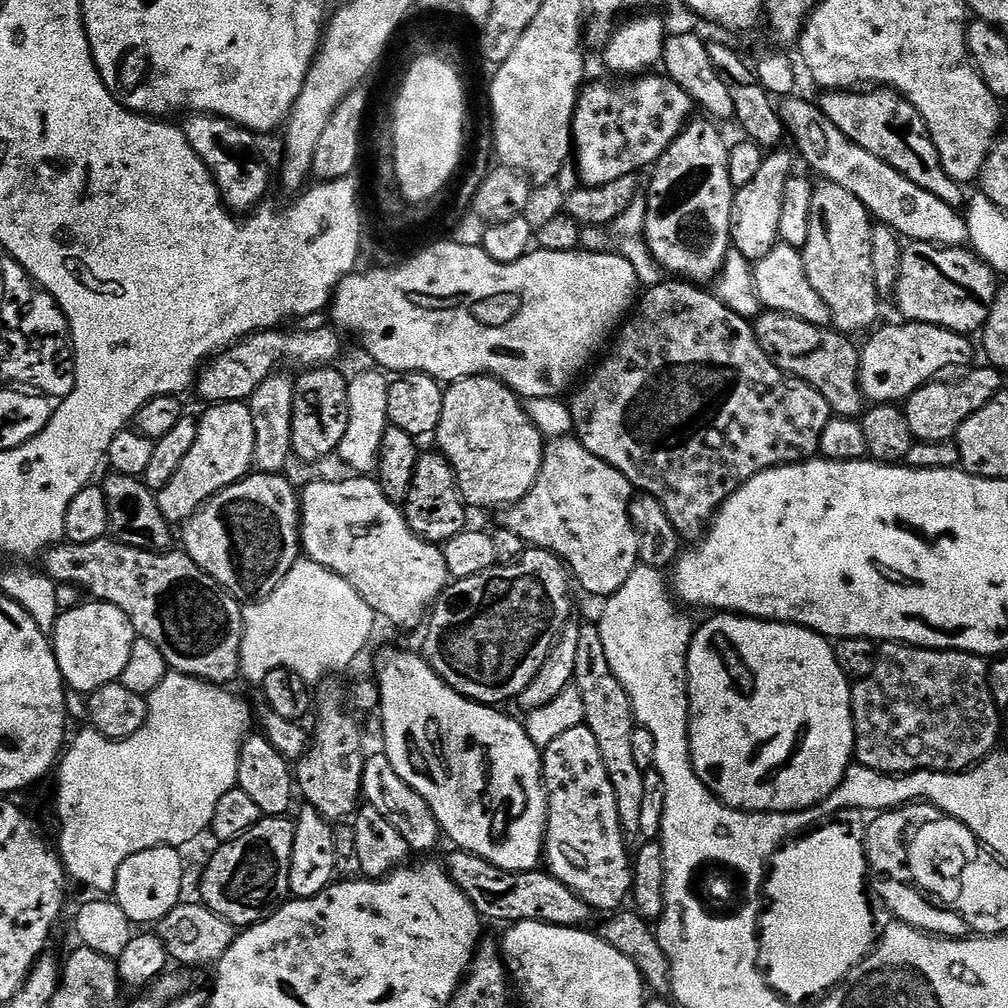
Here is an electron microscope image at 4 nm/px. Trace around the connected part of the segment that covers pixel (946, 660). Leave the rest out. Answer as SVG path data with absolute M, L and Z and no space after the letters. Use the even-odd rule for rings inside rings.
M884 642L879 645L874 674L852 684L852 721L854 722L854 760L859 767L882 772L885 776L907 776L909 772L963 772L979 764L997 751L1000 740L1001 709L996 707L988 685L989 661L973 652L953 652L951 648L914 648L899 642Z

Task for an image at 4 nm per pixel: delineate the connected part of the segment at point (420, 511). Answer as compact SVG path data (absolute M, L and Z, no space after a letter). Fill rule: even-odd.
M438 450L421 451L418 462L414 462L414 482L410 482L410 494L406 494L402 511L410 530L428 544L448 543L450 538L462 534L468 527L469 509L466 507L456 476L448 459Z

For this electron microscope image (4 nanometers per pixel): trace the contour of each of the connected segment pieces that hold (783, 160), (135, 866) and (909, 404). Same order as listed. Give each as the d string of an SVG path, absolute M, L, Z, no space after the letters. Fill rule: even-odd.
M769 151L758 170L758 175L746 182L746 186L735 189L732 193L730 244L751 262L766 258L766 254L770 254L770 250L774 250L774 246L780 243L778 217L782 215L782 194L786 194L786 182L793 171L793 153L784 151Z
M159 847L150 850L142 850L126 862L116 875L116 887L114 899L122 910L126 910L126 918L132 921L133 925L159 924L170 910L174 910L176 904L181 903L180 891L184 888L184 860L175 847Z
M991 366L973 367L963 373L964 380L957 384L940 384L933 382L914 390L902 407L906 422L910 422L910 430L917 441L942 442L955 437L956 431L970 418L970 414L978 414L986 402L990 402L1002 387L1001 373Z

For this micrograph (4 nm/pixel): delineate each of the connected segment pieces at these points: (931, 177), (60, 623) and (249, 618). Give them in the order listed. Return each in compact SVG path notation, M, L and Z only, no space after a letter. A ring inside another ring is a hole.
M876 86L871 90L828 90L823 95L818 100L822 114L826 114L826 118L830 118L850 142L862 146L862 150L874 154L874 158L882 158L882 162L910 178L914 186L930 190L934 198L942 198L942 202L951 208L959 209L965 203L965 189L946 174L922 114L918 114L918 110L914 110L911 102L899 92Z
M87 602L80 604L77 608L61 611L60 617L56 619L56 626L50 633L52 649L58 662L58 670L62 674L65 685L76 692L90 694L107 684L119 681L122 670L126 670L126 662L130 658L130 646L134 646L137 634L130 618L118 610L118 606L101 604L99 602Z
M301 558L290 574L282 578L274 594L244 608L244 637L240 647L243 679L259 685L270 670L279 668L290 670L309 682L340 674L336 672L350 667L359 658L376 623L376 613L354 586L312 560Z

